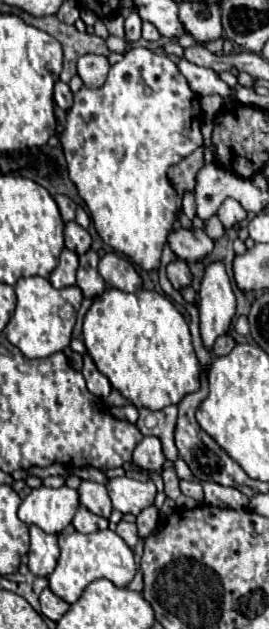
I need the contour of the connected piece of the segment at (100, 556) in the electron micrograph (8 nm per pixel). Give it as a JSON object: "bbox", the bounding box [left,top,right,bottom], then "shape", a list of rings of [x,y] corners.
{"bbox":[48,529,136,603],"shape":[[[112,529],[96,531],[90,535],[84,535],[78,531],[60,533],[58,543],[60,543],[62,555],[58,559],[54,573],[48,577],[48,581],[50,581],[50,589],[66,603],[78,601],[84,587],[94,579],[110,579],[116,587],[126,587],[136,575],[136,561],[134,561],[132,549]]]}

